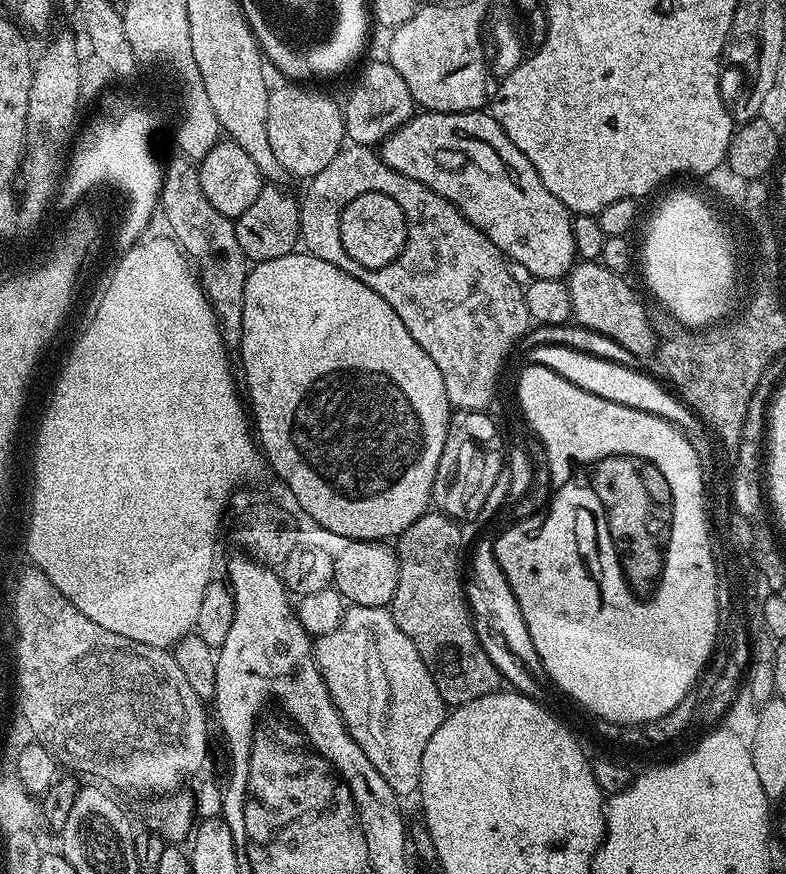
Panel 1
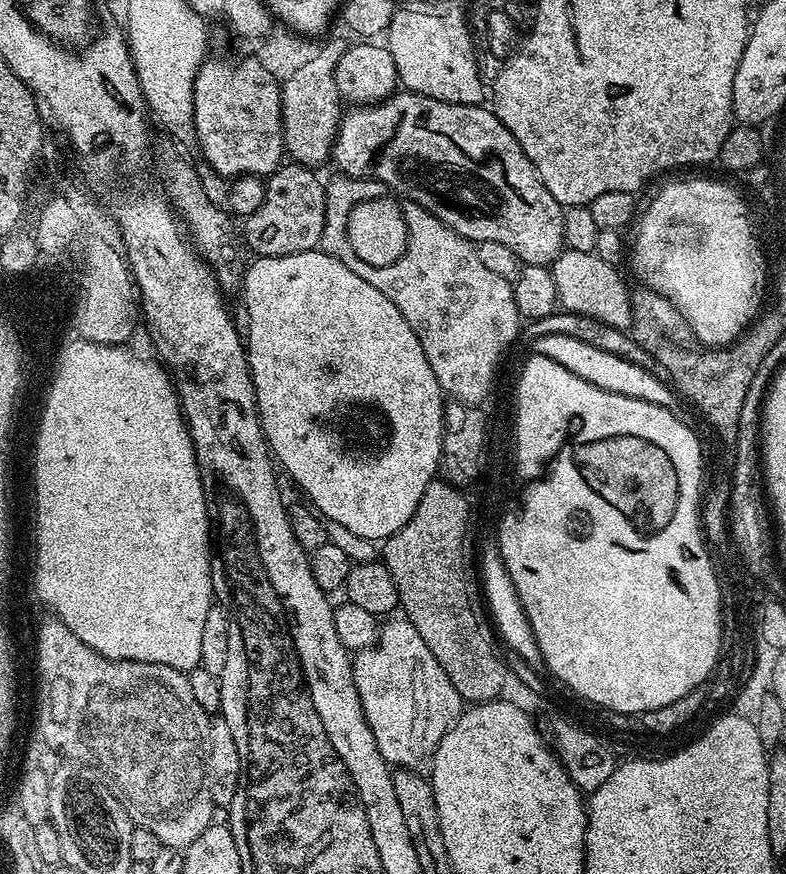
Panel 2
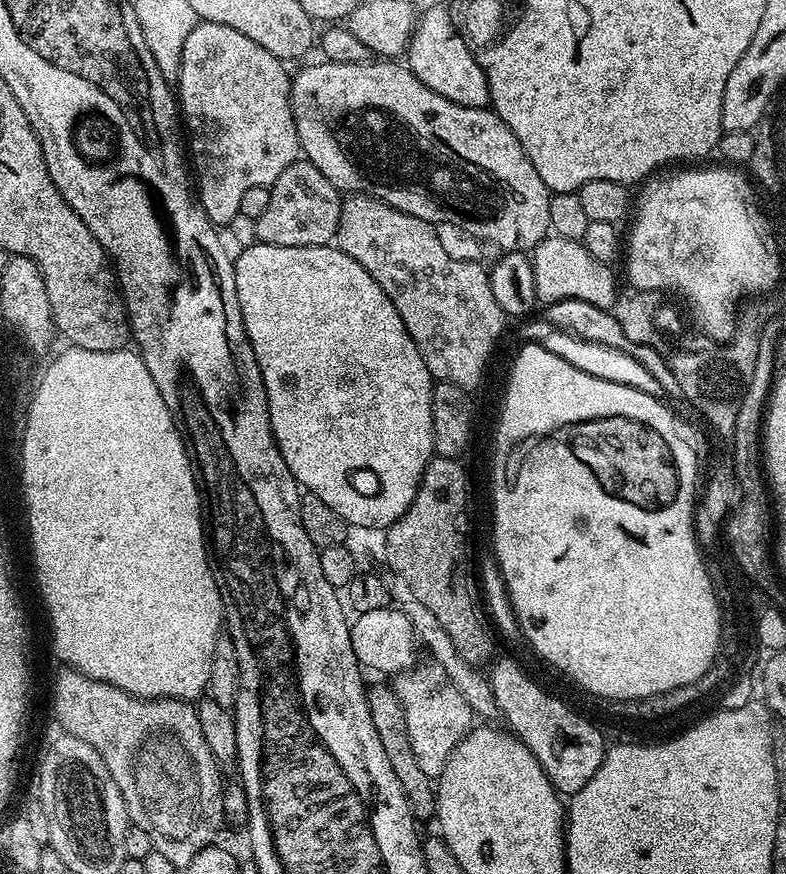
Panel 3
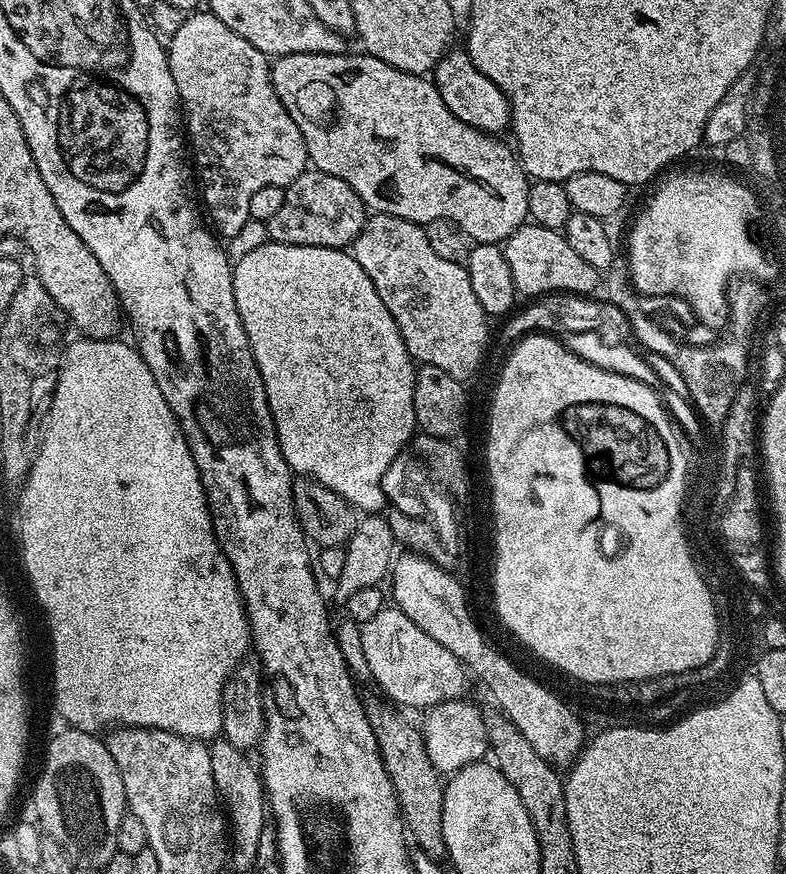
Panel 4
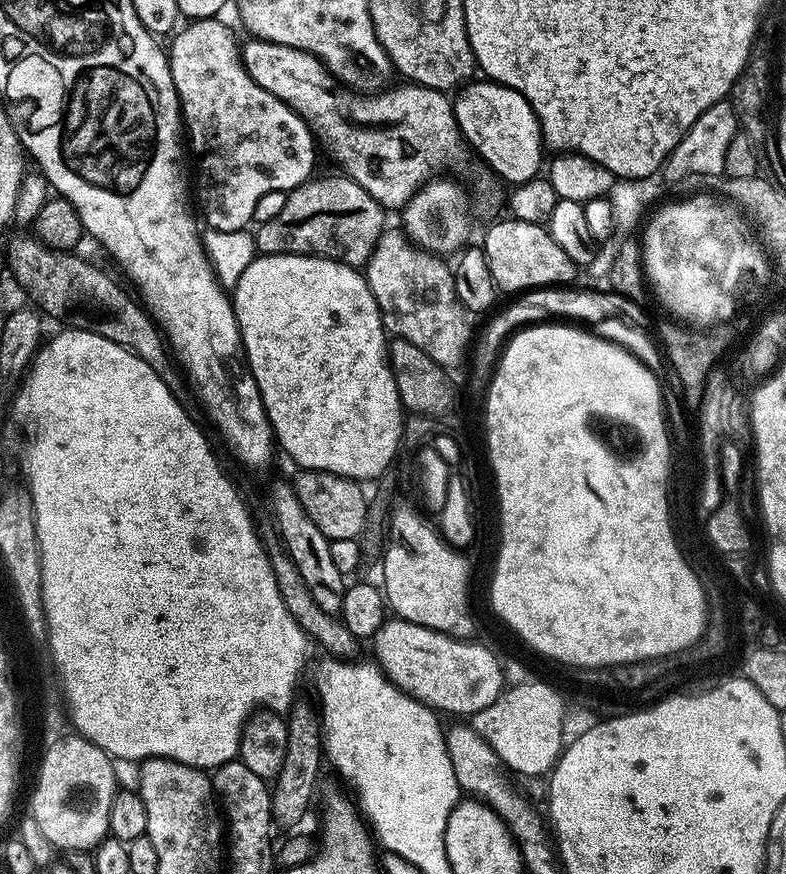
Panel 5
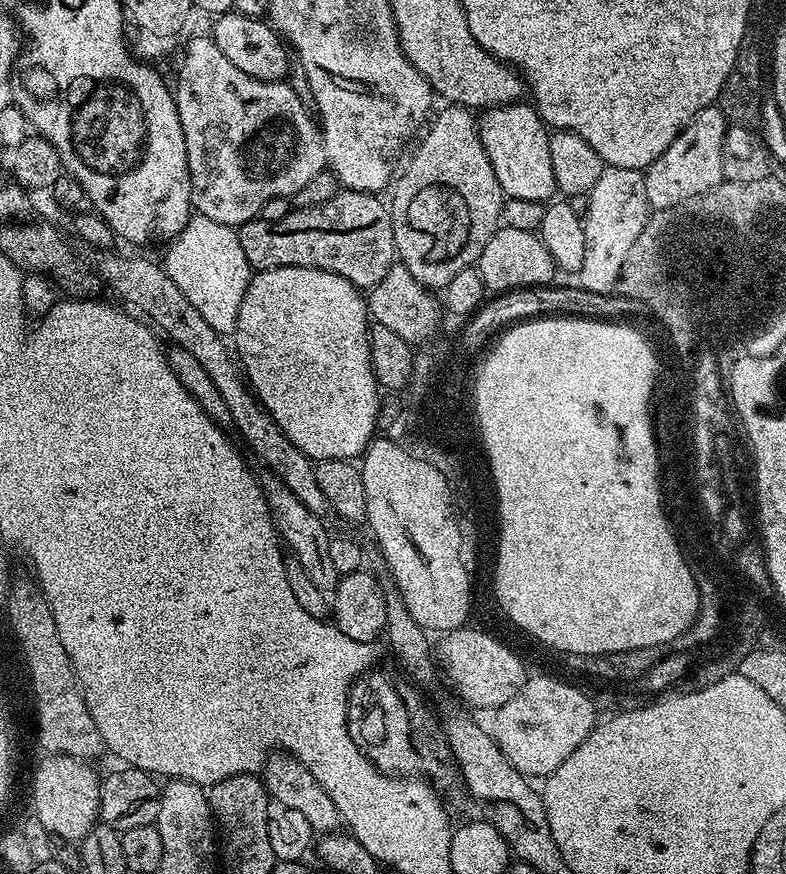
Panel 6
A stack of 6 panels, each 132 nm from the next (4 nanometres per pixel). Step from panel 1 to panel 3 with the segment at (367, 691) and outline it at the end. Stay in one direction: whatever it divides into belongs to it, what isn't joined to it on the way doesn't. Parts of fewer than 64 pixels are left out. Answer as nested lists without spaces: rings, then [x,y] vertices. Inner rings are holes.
[[[435,662],[417,663],[407,672],[395,677],[394,689],[404,703],[406,712],[406,730],[410,734],[410,747],[414,750],[414,758],[418,758],[418,766],[427,776],[439,778],[450,754],[464,740],[474,727],[474,714],[470,706],[466,706],[466,698],[454,690],[450,678],[446,678],[446,670]]]

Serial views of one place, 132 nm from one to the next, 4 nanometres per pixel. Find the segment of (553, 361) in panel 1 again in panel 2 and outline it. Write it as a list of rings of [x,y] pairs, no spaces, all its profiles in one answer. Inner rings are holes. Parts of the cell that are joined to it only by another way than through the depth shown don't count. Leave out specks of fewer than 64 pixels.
[[[550,334],[550,338],[538,338],[530,346],[531,351],[537,356],[545,356],[558,366],[570,370],[578,378],[590,382],[607,392],[620,394],[626,398],[638,398],[641,403],[659,402],[663,406],[677,406],[678,396],[664,380],[654,378],[654,374],[646,374],[638,366],[631,362],[625,362],[622,358],[614,358],[611,354],[605,354],[594,347],[586,346],[586,342],[578,342],[578,338],[565,338],[558,334]]]

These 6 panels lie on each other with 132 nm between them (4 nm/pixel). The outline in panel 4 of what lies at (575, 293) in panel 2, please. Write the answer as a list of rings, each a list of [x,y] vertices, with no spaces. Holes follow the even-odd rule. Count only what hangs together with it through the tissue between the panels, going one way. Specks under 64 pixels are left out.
[[[525,222],[518,231],[510,234],[510,238],[504,241],[502,247],[506,266],[510,266],[510,278],[514,278],[514,286],[521,297],[534,296],[530,298],[540,298],[551,293],[592,294],[596,292],[594,291],[595,288],[598,288],[601,283],[601,273],[594,266],[590,266],[590,262],[584,261],[570,247],[570,242],[566,242],[563,231],[546,230],[546,226]]]

